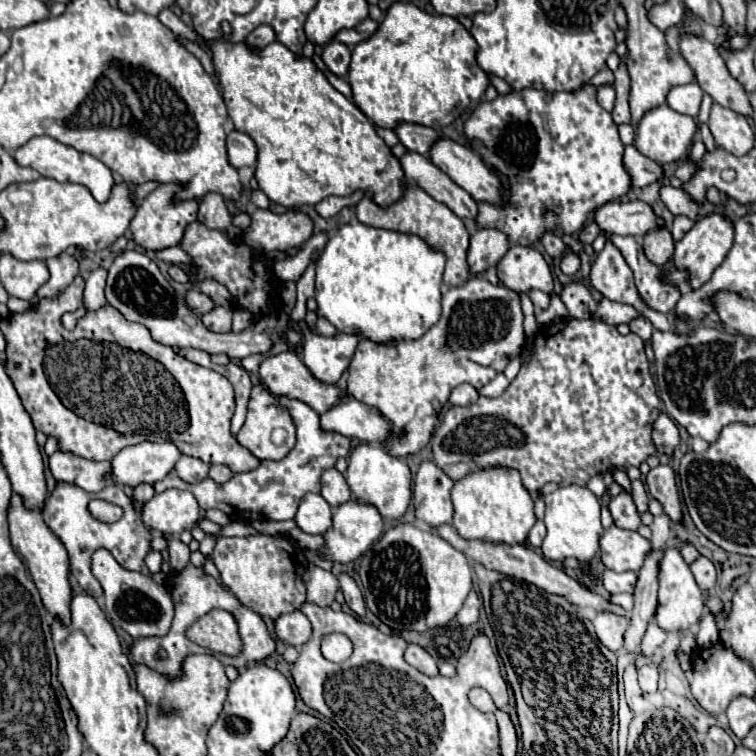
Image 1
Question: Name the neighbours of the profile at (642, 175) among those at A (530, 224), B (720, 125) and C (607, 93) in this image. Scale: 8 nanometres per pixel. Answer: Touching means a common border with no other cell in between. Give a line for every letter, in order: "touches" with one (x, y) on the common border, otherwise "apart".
A: touches (625, 168)
B: apart
C: apart

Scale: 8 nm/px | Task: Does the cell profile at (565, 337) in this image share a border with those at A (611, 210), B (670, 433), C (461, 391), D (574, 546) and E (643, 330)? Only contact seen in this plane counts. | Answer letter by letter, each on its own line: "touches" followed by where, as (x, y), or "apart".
A: apart
B: touches (651, 430)
C: touches (467, 405)
D: touches (573, 483)
E: touches (637, 335)

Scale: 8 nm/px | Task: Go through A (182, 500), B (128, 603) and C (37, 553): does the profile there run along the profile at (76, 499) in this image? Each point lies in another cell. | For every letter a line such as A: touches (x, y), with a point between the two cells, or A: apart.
A: touches (143, 522)
B: touches (117, 561)
C: touches (61, 543)

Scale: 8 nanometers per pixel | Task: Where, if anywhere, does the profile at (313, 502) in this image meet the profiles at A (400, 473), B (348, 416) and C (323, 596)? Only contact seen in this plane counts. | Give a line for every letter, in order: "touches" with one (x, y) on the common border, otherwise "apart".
A: apart
B: apart
C: apart

